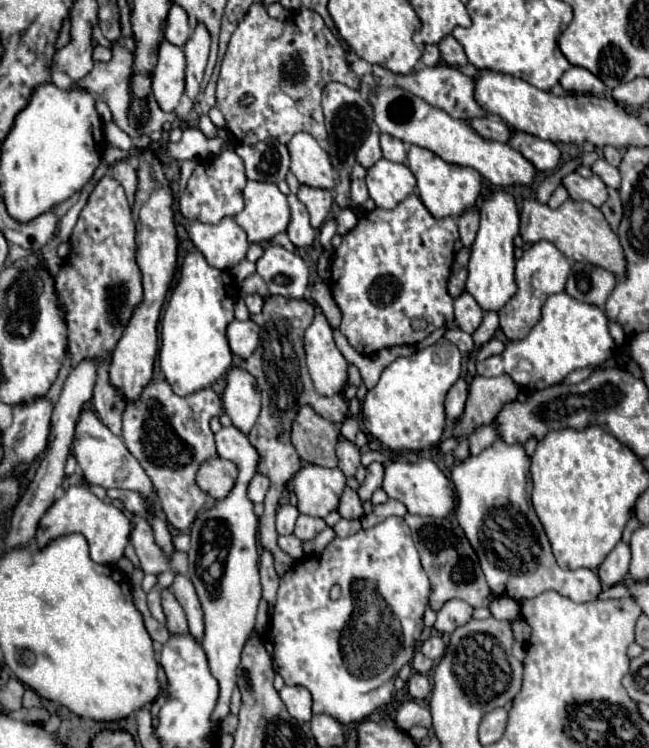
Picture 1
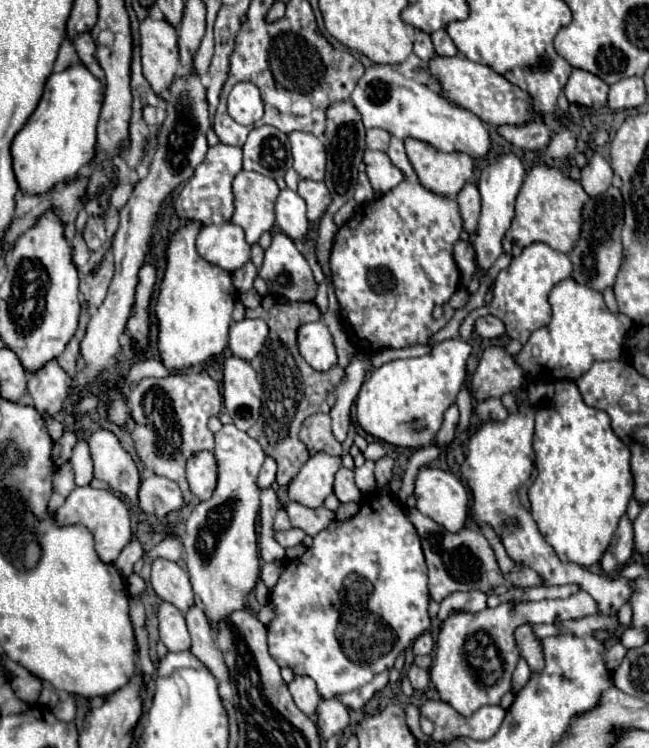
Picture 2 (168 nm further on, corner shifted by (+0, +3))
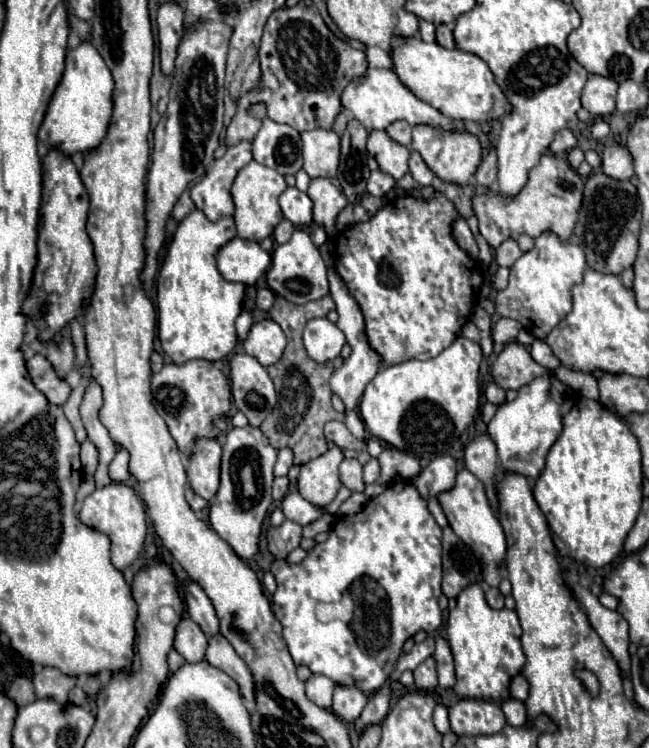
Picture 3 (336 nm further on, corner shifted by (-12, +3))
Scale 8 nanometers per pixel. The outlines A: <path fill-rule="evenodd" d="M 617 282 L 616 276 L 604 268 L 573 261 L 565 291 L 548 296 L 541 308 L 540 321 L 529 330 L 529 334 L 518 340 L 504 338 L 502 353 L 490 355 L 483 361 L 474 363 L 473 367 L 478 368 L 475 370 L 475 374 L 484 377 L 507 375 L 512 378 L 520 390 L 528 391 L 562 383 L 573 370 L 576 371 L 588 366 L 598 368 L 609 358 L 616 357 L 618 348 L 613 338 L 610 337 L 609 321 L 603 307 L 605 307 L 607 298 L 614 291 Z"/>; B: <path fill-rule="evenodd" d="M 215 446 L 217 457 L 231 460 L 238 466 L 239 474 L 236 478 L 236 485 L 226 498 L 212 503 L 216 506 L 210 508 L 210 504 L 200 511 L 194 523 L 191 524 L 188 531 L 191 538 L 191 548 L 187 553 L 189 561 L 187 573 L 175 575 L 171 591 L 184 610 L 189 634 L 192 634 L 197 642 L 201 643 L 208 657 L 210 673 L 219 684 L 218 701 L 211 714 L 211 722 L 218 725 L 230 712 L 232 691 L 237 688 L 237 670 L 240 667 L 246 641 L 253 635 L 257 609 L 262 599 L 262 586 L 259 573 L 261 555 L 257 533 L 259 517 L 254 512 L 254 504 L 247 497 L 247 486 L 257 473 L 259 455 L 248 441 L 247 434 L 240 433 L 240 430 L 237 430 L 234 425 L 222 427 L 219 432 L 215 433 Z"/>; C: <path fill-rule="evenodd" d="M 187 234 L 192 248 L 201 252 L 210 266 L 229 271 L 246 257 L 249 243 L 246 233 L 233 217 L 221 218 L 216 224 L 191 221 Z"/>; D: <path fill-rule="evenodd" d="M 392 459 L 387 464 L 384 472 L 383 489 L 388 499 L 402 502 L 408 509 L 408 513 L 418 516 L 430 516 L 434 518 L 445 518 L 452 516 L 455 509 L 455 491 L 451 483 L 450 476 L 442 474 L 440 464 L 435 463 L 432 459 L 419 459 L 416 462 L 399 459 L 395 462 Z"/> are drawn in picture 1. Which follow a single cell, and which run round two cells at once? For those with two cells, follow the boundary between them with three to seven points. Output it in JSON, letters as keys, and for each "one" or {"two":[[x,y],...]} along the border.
{"A":{"two":[[565,291],[576,300],[597,305],[602,309]]},"B":{"two":[[186,574],[193,584],[202,610],[204,631],[201,642]]},"C":"one","D":"one"}

